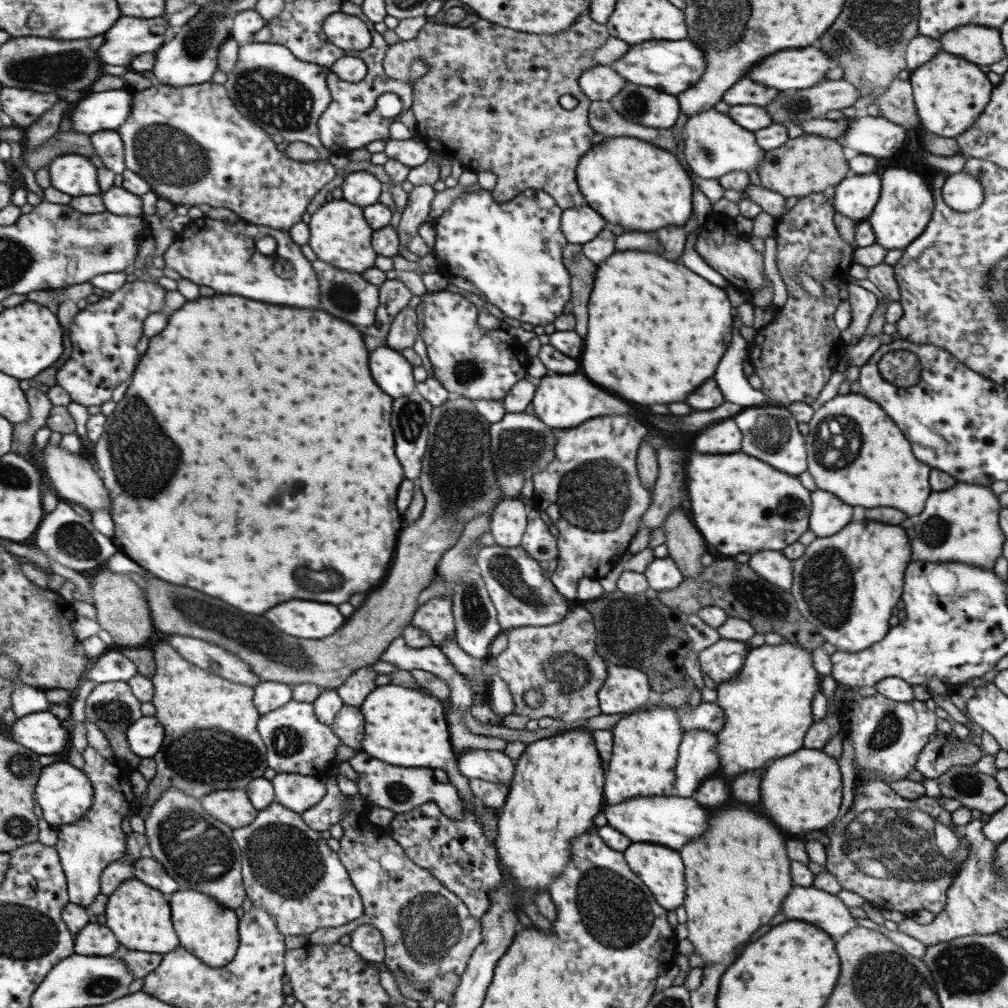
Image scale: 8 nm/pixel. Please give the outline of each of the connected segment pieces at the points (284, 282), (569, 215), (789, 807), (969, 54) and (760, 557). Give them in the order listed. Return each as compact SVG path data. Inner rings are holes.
M208 216L195 220L192 226L187 226L182 232L175 234L172 246L166 249L166 254L163 254L166 268L176 270L182 278L190 278L194 284L210 286L218 294L238 294L260 302L286 304L286 306L298 306L298 308L308 308L308 306L312 308L320 302L320 286L312 270L312 264L302 254L301 245L291 240L288 231L259 227L243 220L238 222L238 226L220 222ZM263 236L271 236L278 242L276 254L264 256L256 250L256 240ZM274 262L276 262L276 274L274 274ZM290 266L292 266L292 272L290 272Z
M588 204L562 211L561 229L568 243L583 245L594 240L607 223L605 218Z
M802 748L786 758L778 758L766 768L762 778L762 808L766 816L792 836L826 829L838 816L842 802L842 774L838 760L822 750Z
M962 25L939 38L942 50L958 54L968 62L990 66L1007 57L999 29L980 25Z
M758 551L751 555L747 562L752 570L755 570L768 582L790 590L793 583L792 561L786 558L782 551Z

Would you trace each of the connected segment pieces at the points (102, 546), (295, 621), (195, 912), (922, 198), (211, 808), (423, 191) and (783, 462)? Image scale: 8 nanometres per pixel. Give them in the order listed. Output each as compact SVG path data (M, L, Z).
M60 502L50 514L45 514L35 532L36 546L48 558L79 573L96 571L107 559L118 553L111 537L104 536L94 528L91 520L76 513L67 502Z
M282 602L264 614L278 630L298 638L324 638L334 634L348 618L336 606L322 602Z
M195 890L173 892L170 906L180 944L204 964L212 968L222 968L236 956L239 947L239 911L234 911L214 897Z
M892 168L881 176L881 193L872 214L866 219L873 228L876 244L887 251L904 250L927 227L934 210L932 188L910 170Z
M245 789L218 790L200 799L201 806L210 816L231 829L248 826L259 811L250 802Z
M432 184L414 186L409 193L406 208L397 224L399 244L408 248L408 243L412 240L412 237L418 235L418 228L427 222L426 218L428 218L430 212L430 205L436 193Z
M768 404L747 407L734 420L744 436L742 452L792 476L798 476L808 470L805 436L798 431L798 421L786 406Z

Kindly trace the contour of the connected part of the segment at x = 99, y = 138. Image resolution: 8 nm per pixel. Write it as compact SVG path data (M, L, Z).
M100 130L90 135L91 145L96 149L104 166L116 174L123 174L125 166L125 152L120 134L114 130Z

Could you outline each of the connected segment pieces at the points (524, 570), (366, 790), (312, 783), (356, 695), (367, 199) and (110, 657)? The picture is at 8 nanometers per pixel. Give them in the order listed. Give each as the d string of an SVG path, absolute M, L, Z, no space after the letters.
M483 546L476 565L496 608L499 626L505 632L526 626L552 626L568 614L570 604L556 591L550 578L544 577L545 565L534 560L521 546Z
M366 752L356 754L347 762L358 774L359 793L369 798L372 805L389 808L395 813L405 813L425 802L434 801L443 814L452 820L459 820L465 814L464 802L459 797L456 787L450 782L439 782L432 770L384 764L384 762L378 762L378 758L370 758L370 754Z
M276 773L271 783L275 792L275 802L298 814L316 806L327 791L325 776Z
M371 666L355 670L336 691L348 706L360 706L370 690L376 688L377 671Z
M364 170L350 172L341 185L342 198L364 208L379 201L383 185L376 176Z
M112 648L100 657L92 658L91 665L85 668L87 680L95 683L127 683L137 672L137 666L117 649Z

